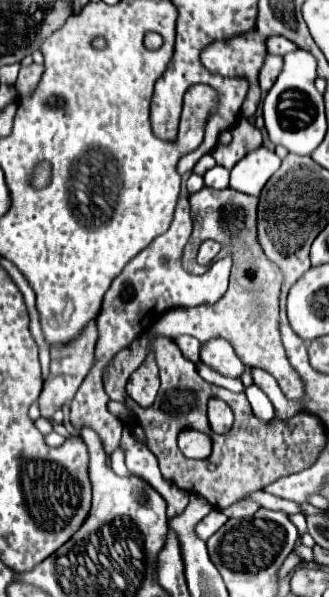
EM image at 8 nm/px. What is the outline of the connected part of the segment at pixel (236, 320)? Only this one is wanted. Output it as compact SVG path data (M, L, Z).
M210 187L200 189L198 193L190 195L190 207L192 207L192 219L194 219L194 231L190 237L190 243L184 249L184 269L188 273L202 275L208 270L208 266L196 263L196 253L202 241L214 239L222 245L230 245L230 251L220 251L218 259L224 255L232 257L232 273L230 273L230 285L228 291L222 295L217 304L202 304L197 307L177 307L169 309L158 317L158 321L150 327L150 335L162 335L168 339L176 339L180 335L196 337L204 343L208 337L224 337L232 343L236 355L240 361L248 367L260 367L274 375L278 381L282 393L288 399L300 399L302 397L302 381L298 373L294 373L292 365L286 359L284 345L280 339L280 289L282 289L282 271L278 265L274 265L262 251L258 243L256 233L256 207L258 197L224 189L214 191Z

